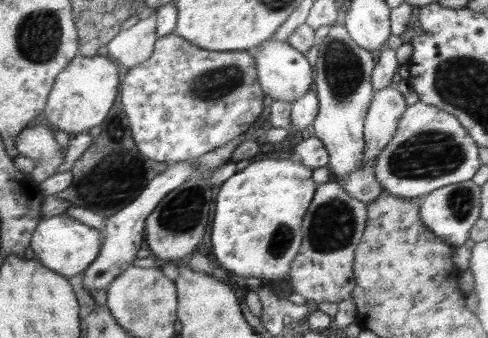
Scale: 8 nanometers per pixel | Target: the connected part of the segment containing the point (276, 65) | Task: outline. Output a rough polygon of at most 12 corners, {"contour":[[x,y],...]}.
{"contour":[[286,40],[260,44],[259,83],[294,101],[312,85],[312,65]]}

